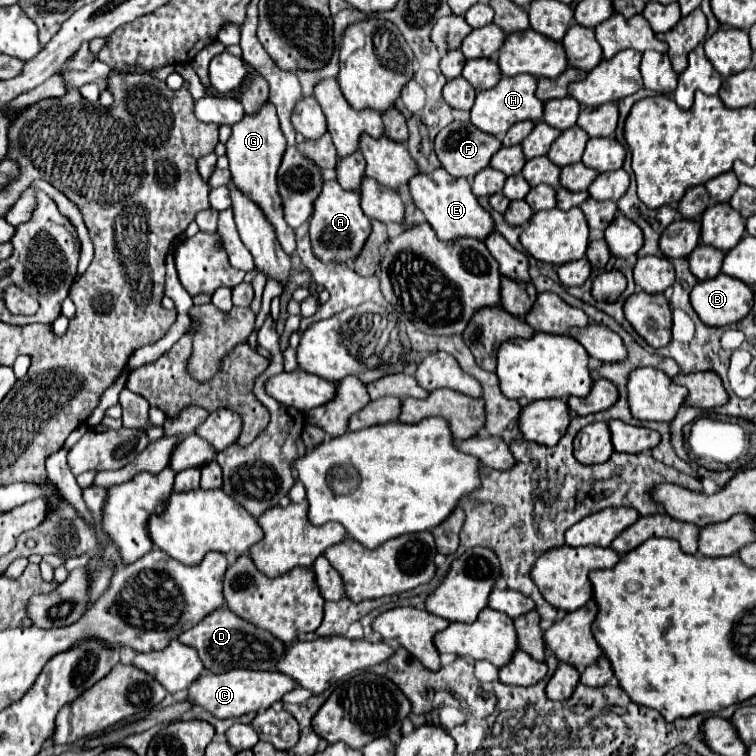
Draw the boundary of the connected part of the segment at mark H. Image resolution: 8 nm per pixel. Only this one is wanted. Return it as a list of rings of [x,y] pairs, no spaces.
[[[516,75],[516,77],[502,77],[500,83],[492,89],[480,91],[476,95],[476,103],[472,107],[472,125],[484,133],[504,135],[514,123],[518,121],[540,121],[544,103],[536,99],[536,79],[532,75]]]

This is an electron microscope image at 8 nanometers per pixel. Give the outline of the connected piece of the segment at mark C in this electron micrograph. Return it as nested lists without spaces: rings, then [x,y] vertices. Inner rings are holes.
[[[232,669],[232,671],[226,671],[222,675],[216,675],[216,673],[206,671],[204,675],[200,675],[188,687],[186,701],[192,703],[192,705],[202,707],[204,711],[212,713],[218,719],[228,719],[228,717],[242,717],[242,715],[252,713],[252,711],[268,709],[274,703],[278,703],[282,699],[282,695],[288,693],[290,689],[294,689],[294,687],[296,687],[294,679],[290,679],[284,673],[276,673],[276,671]]]

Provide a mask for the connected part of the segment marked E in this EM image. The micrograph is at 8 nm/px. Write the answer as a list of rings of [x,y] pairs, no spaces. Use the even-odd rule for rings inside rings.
[[[444,167],[434,169],[432,173],[418,173],[410,181],[410,193],[414,199],[414,205],[424,213],[430,227],[436,231],[438,239],[452,241],[458,237],[476,237],[486,239],[486,235],[494,229],[490,213],[478,203],[476,195],[470,191],[468,179],[454,179]]]

